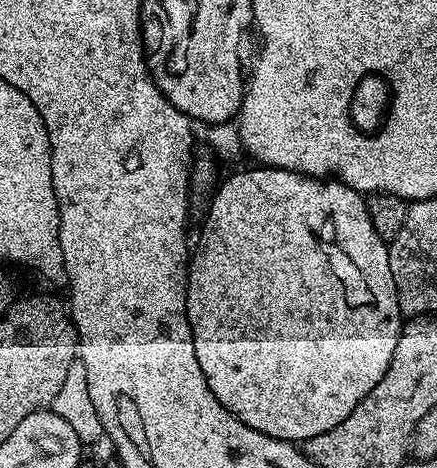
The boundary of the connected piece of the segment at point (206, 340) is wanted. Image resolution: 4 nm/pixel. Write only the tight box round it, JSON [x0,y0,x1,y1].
[186,167,404,443]

